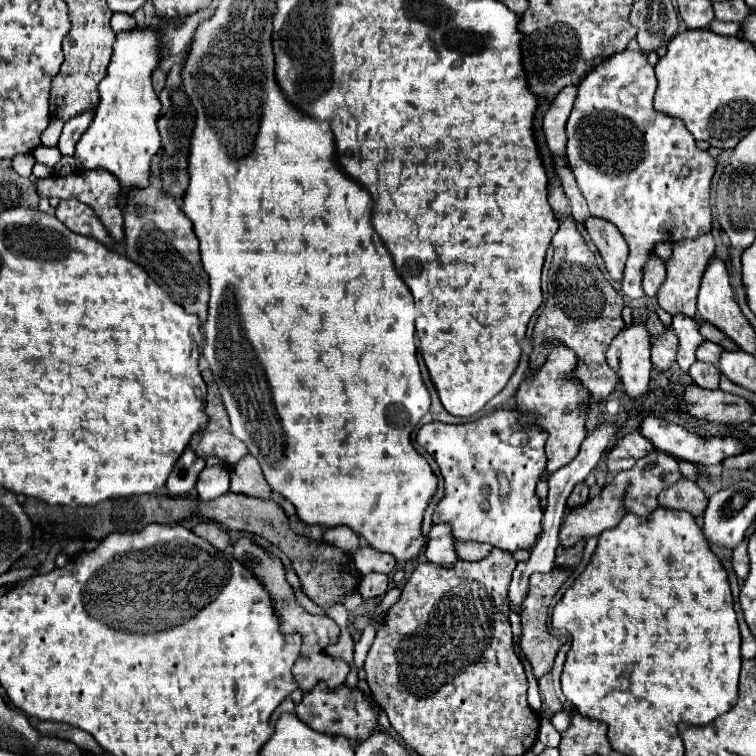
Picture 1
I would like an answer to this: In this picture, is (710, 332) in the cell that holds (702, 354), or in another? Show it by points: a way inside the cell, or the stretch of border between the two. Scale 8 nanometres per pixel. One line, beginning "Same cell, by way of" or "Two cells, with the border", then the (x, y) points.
Two cells, with the border (706, 341), (711, 341), (715, 344), (720, 344), (723, 348), (725, 348), (726, 351)

